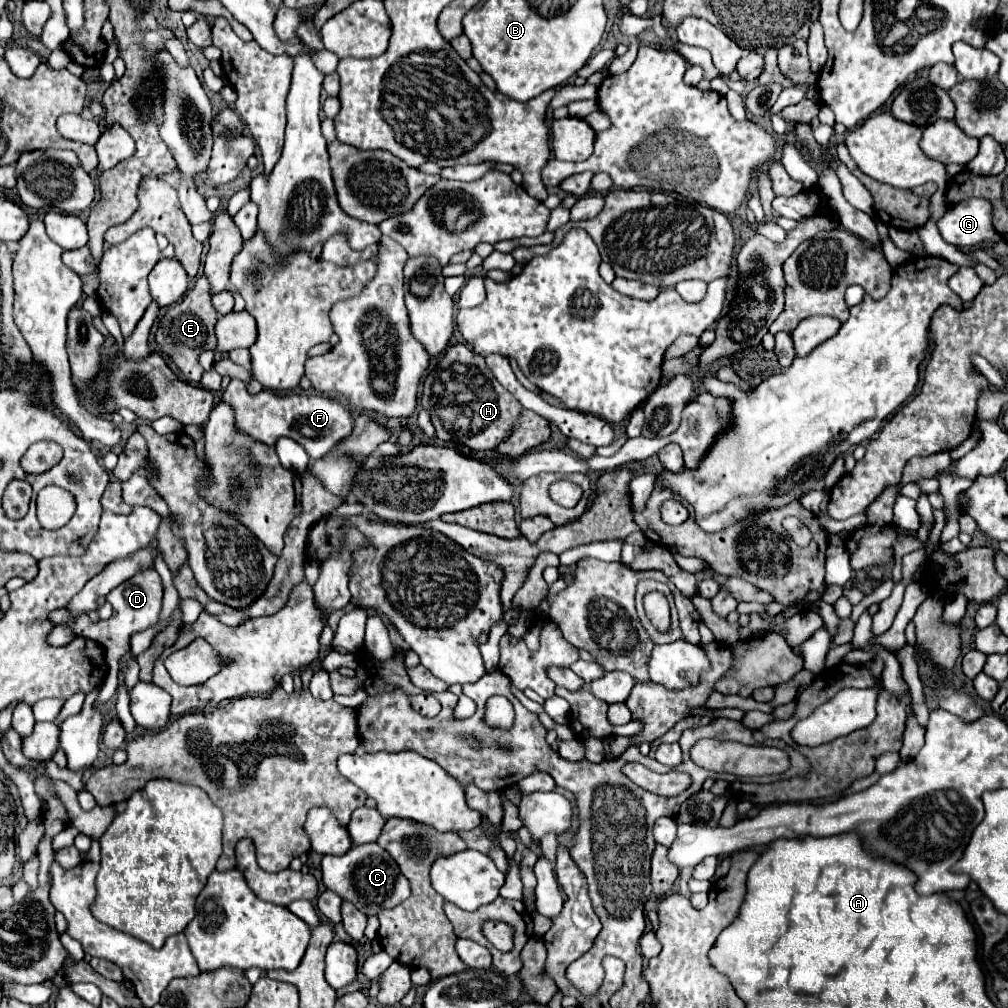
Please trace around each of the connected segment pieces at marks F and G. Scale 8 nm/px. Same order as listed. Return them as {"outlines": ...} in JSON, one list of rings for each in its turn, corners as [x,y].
{"outlines":[[[[232,379],[222,395],[224,403],[230,403],[236,409],[236,427],[250,437],[274,445],[280,437],[290,437],[304,447],[310,459],[322,459],[330,453],[340,441],[350,437],[354,429],[354,415],[346,403],[330,399],[320,393],[274,393],[262,389],[258,395],[246,391],[244,381]]],[[[978,197],[966,199],[948,207],[936,225],[942,239],[960,249],[970,249],[980,243],[996,243],[1000,235],[992,227],[990,211],[992,205],[988,201]]]]}

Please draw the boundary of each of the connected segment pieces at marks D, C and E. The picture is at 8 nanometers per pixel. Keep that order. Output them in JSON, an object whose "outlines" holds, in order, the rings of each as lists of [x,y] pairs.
{"outlines":[[[[154,567],[150,569],[142,569],[138,571],[134,577],[126,579],[122,585],[118,585],[108,597],[106,601],[114,607],[114,615],[108,619],[108,621],[98,621],[98,623],[92,623],[88,619],[88,615],[80,615],[80,617],[70,617],[70,613],[66,609],[56,609],[54,613],[50,613],[50,621],[54,625],[58,623],[70,623],[72,629],[82,635],[82,637],[88,637],[88,639],[94,639],[98,643],[104,645],[106,649],[106,663],[108,665],[107,674],[103,685],[100,689],[96,707],[100,708],[106,701],[108,701],[114,694],[116,694],[117,688],[119,686],[119,661],[130,653],[130,635],[136,633],[136,631],[144,631],[152,625],[158,623],[160,619],[160,609],[162,609],[162,581],[156,573]]],[[[366,843],[352,847],[348,853],[334,857],[334,855],[324,855],[322,859],[322,879],[324,885],[338,893],[344,901],[354,903],[364,915],[376,915],[384,909],[392,909],[406,901],[410,897],[410,883],[408,879],[400,873],[396,861],[382,849],[378,843]]],[[[198,277],[194,289],[190,289],[178,303],[170,305],[162,317],[162,323],[156,331],[156,341],[160,345],[160,351],[170,357],[170,361],[182,371],[186,381],[198,383],[202,379],[204,369],[198,363],[198,355],[204,351],[216,349],[216,337],[214,337],[214,325],[220,319],[220,313],[214,309],[210,301],[210,283],[206,277]]]]}

